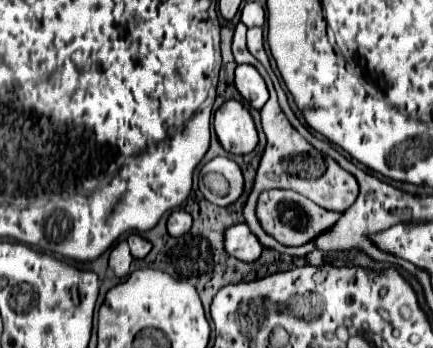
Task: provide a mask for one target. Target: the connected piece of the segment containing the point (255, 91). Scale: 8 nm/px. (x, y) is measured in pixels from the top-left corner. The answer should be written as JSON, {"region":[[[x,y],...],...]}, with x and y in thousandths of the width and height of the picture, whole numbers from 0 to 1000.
{"region":[[[557,184],[543,201],[543,247],[552,259],[552,270],[580,299],[580,310],[603,316],[607,299],[621,282],[617,247],[603,224],[603,213],[580,190],[580,184]]]}

